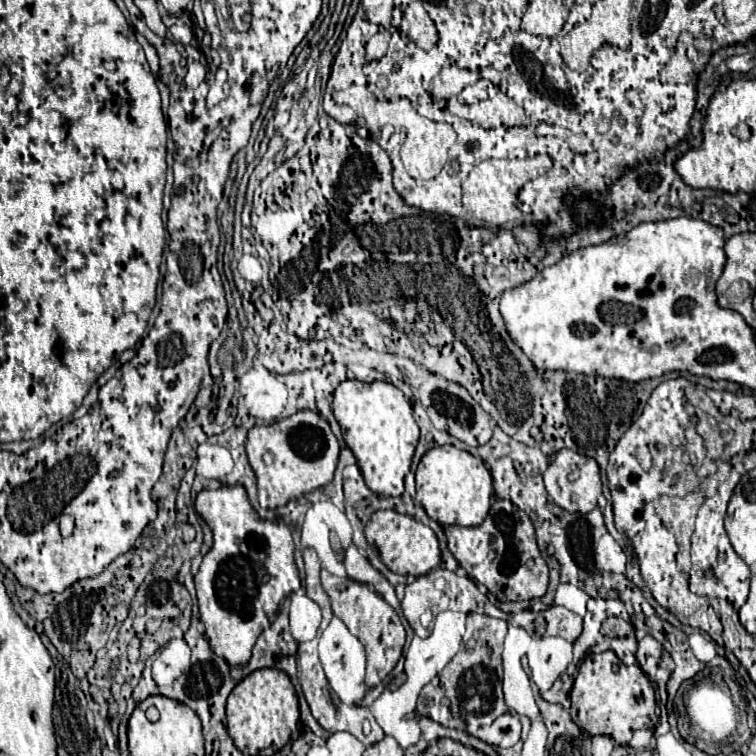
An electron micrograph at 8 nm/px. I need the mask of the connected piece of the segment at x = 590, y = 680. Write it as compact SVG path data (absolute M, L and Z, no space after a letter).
M613 651L589 653L575 677L571 689L571 717L591 735L609 735L617 745L627 745L637 729L653 729L655 715L655 687L651 679L637 665L623 665Z

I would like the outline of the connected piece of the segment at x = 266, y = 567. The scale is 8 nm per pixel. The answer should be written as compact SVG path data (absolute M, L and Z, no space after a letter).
M241 485L219 487L217 491L203 489L195 499L195 509L211 527L215 541L211 551L203 557L199 573L195 575L197 601L201 621L205 625L205 637L217 657L223 657L229 665L247 665L257 637L265 627L269 627L269 617L279 611L283 599L287 599L301 587L299 569L293 559L291 529L283 521L261 521Z

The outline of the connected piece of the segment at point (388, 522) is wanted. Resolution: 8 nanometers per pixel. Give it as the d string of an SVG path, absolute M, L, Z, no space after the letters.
M375 511L365 527L365 537L371 547L379 551L381 561L399 575L427 575L429 571L437 569L441 565L441 549L437 535L431 527L423 525L421 521L413 519L411 515L401 515L397 511Z

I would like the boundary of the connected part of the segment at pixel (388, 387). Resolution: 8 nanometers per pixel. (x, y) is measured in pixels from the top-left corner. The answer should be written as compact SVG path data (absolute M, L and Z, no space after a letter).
M343 381L335 389L335 401L331 407L341 425L347 447L357 457L357 465L367 487L377 495L399 497L405 491L403 479L409 473L419 441L419 427L413 419L411 401L387 381Z

